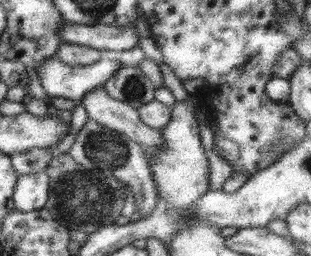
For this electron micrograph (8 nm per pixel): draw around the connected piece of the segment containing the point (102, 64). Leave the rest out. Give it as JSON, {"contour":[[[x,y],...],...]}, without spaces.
{"contour":[[[50,57],[42,61],[36,72],[42,89],[51,97],[80,100],[86,93],[103,87],[121,68],[119,59],[100,59],[90,65],[68,65]]]}

